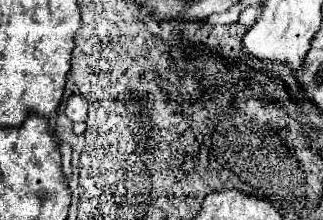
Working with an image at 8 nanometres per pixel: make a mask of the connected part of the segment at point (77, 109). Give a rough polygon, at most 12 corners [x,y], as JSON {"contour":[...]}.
{"contour":[[71,95],[65,113],[73,123],[85,121],[87,101]]}

